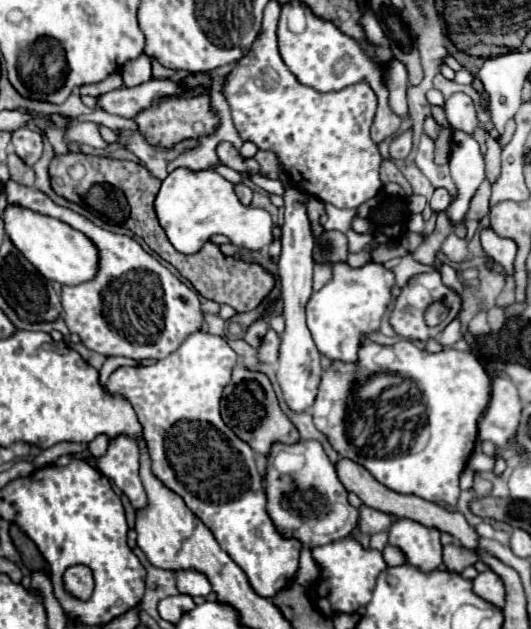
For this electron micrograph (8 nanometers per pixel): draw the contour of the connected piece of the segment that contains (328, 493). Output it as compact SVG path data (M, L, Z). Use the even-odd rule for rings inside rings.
M299 440L295 444L275 442L267 454L265 474L267 512L283 538L295 538L301 544L315 548L341 538L347 538L359 522L359 510L349 504L347 490L337 478L337 470L323 446L317 440ZM277 456L293 456L293 472L277 468Z

